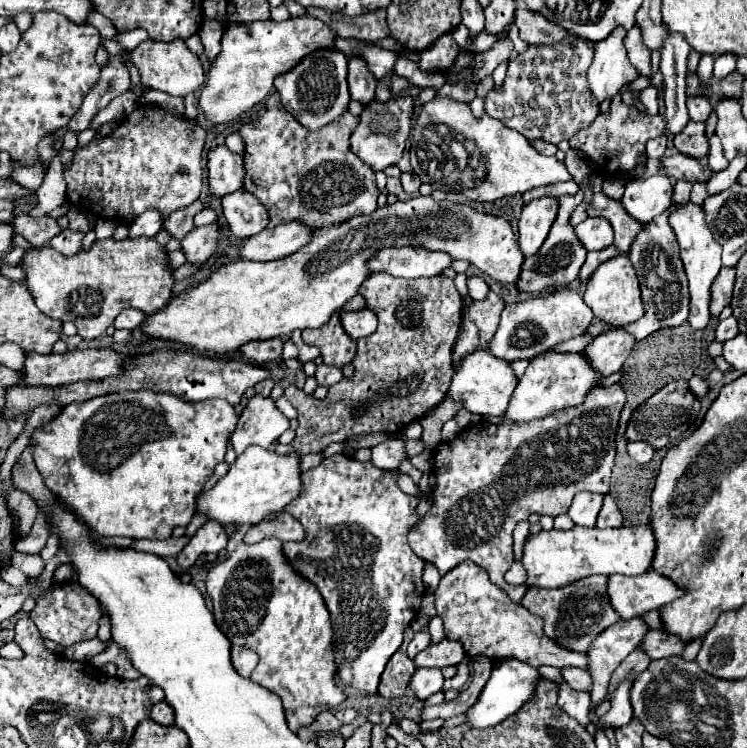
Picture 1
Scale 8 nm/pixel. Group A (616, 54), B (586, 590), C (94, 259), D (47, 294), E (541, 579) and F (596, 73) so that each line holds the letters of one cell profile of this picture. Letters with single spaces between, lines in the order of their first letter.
A F
B
C D
E

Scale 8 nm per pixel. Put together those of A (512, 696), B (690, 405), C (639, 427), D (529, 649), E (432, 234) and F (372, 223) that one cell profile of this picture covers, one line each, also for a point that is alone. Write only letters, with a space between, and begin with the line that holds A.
A
B C
D
E F

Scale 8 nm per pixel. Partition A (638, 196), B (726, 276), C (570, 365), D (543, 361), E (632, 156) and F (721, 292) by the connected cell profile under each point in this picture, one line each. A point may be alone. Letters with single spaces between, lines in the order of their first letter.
A
B F
C D
E

